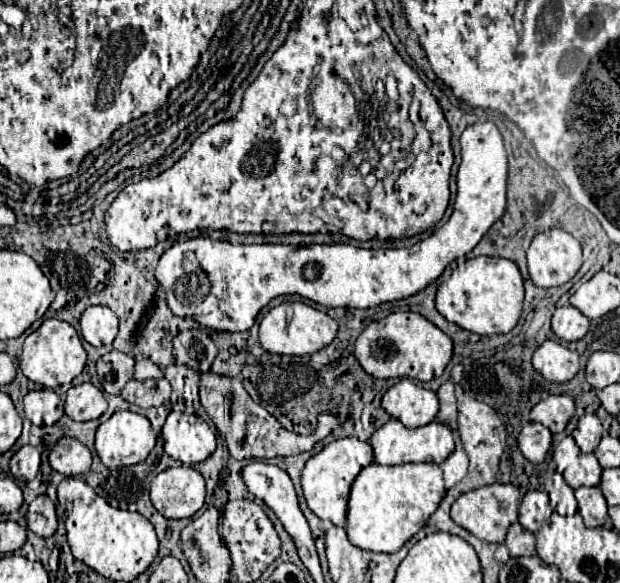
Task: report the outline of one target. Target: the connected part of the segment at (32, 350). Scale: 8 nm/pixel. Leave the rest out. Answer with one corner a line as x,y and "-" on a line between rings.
56,318
44,320
42,326
24,340
20,370
28,380
36,384
42,384
46,388
68,386
84,370
84,364
86,364
86,350
82,348
80,336
76,328
64,320
56,320

